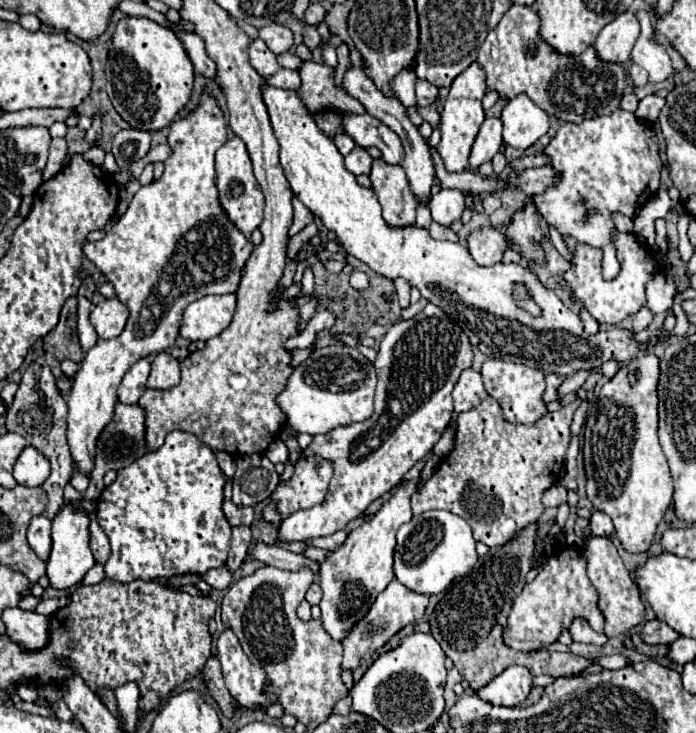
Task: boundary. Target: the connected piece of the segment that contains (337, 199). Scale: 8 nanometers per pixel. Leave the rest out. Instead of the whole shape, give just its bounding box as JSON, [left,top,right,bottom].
[261,80,641,376]

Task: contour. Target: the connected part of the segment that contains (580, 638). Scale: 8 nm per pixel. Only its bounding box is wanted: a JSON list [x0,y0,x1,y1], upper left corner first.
[569,620,605,646]

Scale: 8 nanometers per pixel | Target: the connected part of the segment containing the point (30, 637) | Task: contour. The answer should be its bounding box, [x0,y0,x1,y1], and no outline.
[1,608,51,652]

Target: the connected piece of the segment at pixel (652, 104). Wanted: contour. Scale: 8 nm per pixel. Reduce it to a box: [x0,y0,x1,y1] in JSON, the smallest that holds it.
[635,96,665,122]

